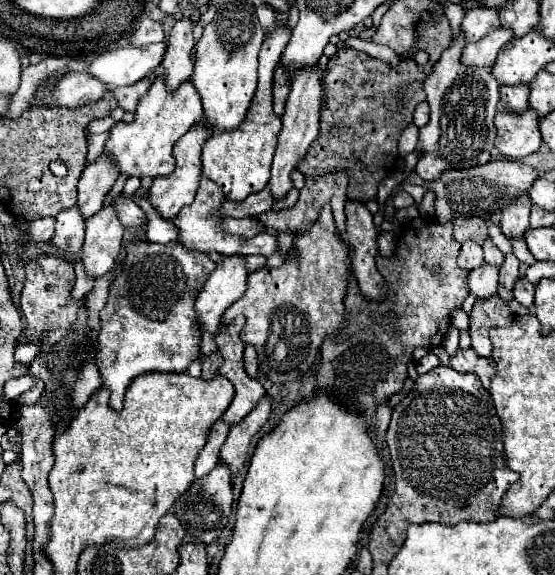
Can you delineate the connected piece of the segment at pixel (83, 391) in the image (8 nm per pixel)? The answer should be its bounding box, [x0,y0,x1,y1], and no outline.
[73,363,101,409]

